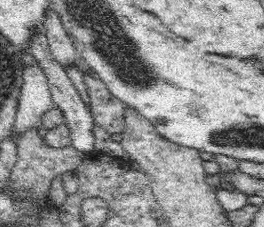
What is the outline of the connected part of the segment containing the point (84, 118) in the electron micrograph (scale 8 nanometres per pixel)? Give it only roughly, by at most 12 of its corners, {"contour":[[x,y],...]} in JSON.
{"contour":[[44,31],[31,37],[29,53],[47,77],[62,110],[71,145],[95,151],[93,116],[65,69],[53,58]]}

